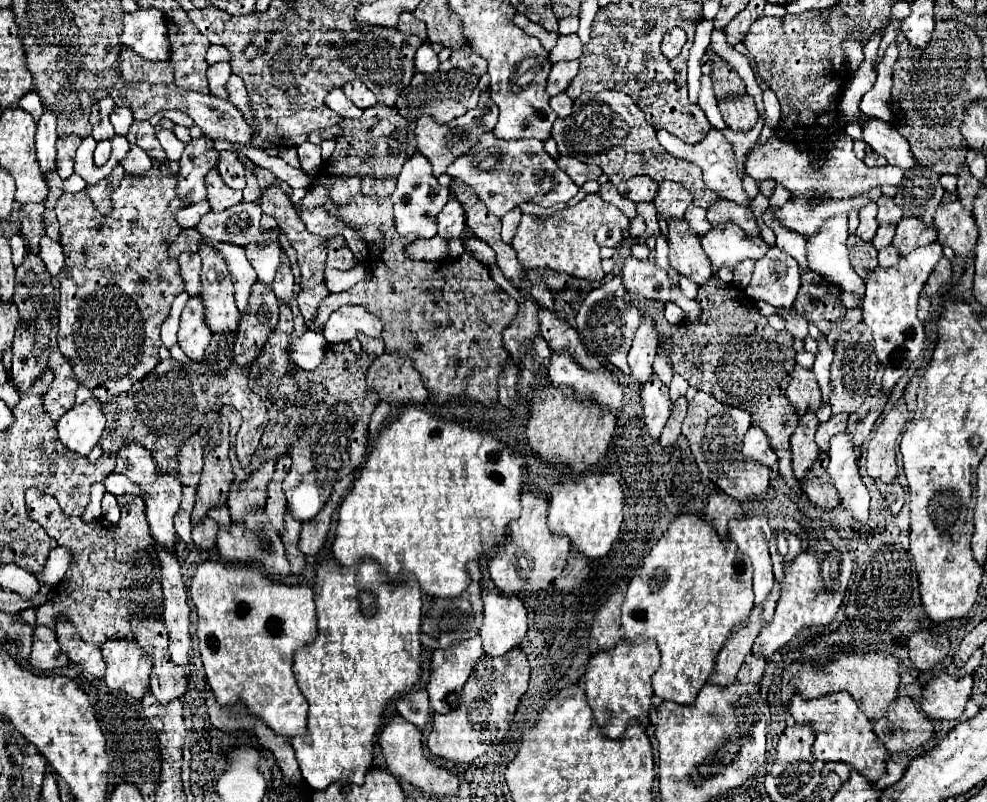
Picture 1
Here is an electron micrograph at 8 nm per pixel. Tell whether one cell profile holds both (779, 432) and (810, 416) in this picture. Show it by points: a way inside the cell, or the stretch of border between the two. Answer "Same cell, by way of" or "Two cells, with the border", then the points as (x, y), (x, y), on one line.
Two cells, with the border (799, 416), (799, 421), (796, 430), (794, 431), (794, 434), (791, 436), (790, 439), (790, 447), (792, 469), (795, 478), (799, 482), (801, 482)

